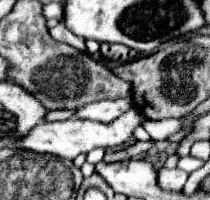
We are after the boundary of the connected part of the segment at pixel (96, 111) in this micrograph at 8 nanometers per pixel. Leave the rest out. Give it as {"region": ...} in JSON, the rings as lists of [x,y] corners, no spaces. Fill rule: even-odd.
{"region":[[[130,97],[126,99],[112,99],[112,101],[94,101],[88,103],[86,107],[78,109],[74,113],[76,119],[90,119],[90,121],[100,121],[100,123],[110,123],[116,117],[120,117],[124,111],[132,107]]]}

